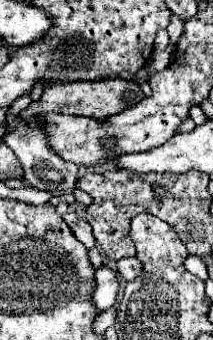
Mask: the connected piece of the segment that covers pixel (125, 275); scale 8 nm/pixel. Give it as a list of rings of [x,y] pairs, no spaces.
[[[123,258],[117,262],[117,274],[123,282],[131,282],[141,274],[141,262],[137,262],[137,258]]]

